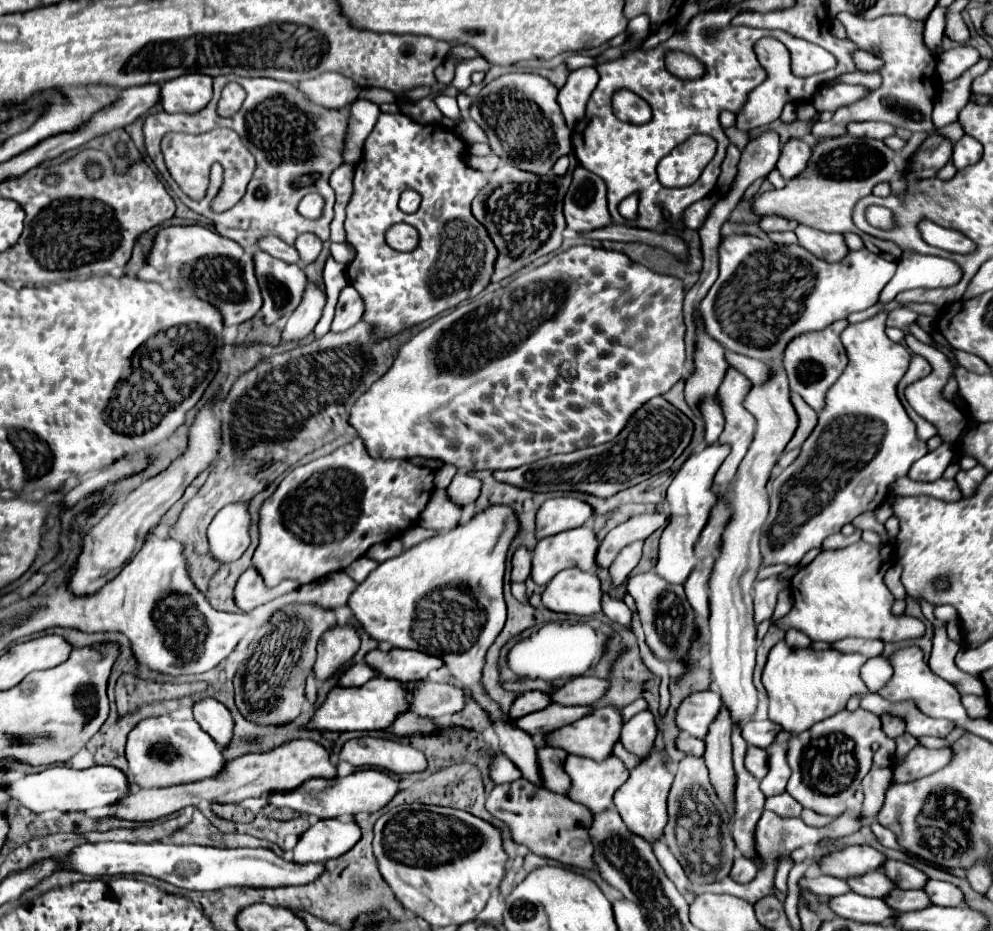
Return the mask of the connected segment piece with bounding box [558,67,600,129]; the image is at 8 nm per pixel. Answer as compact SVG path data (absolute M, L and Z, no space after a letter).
M580 67L572 71L564 83L564 87L558 91L558 105L566 117L568 127L572 129L574 123L584 115L586 103L596 89L600 77L596 67Z

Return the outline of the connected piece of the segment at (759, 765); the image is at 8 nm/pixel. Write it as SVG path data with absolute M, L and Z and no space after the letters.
M748 747L744 765L756 779L762 779L768 773L768 751L760 747Z

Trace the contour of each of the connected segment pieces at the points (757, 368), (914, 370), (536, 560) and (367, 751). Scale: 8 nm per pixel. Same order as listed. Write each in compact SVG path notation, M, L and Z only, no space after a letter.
M726 351L726 357L728 357L728 365L734 367L736 371L740 371L742 375L746 375L754 385L768 381L770 369L762 361L756 361L756 359L750 359L750 357L732 353L732 351Z
M910 365L910 369L906 371L906 375L902 377L902 381L898 383L898 397L900 397L902 403L906 401L906 399L904 399L904 389L906 389L906 385L908 385L908 383L914 383L914 381L918 381L918 379L922 379L924 375L928 375L928 373L926 373L926 365L924 365L924 367L920 367L920 365Z
M588 525L546 537L536 543L530 577L536 585L546 585L558 571L568 567L592 571L596 567L596 551L598 541Z
M358 737L342 745L338 753L340 761L354 767L380 767L392 773L414 773L426 769L426 757L412 745L382 739L382 737Z

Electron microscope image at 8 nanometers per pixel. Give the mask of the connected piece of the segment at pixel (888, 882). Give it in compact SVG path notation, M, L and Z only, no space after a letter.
M872 871L862 877L852 877L846 881L854 893L866 895L866 897L878 897L878 899L884 899L888 893L898 889L896 883L888 875L884 875L884 871Z

